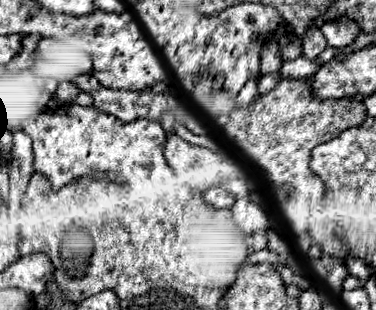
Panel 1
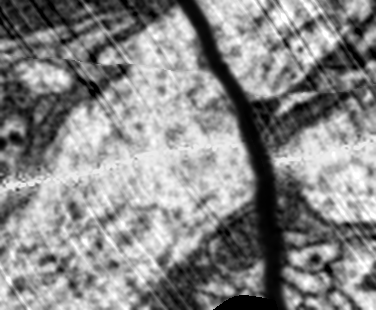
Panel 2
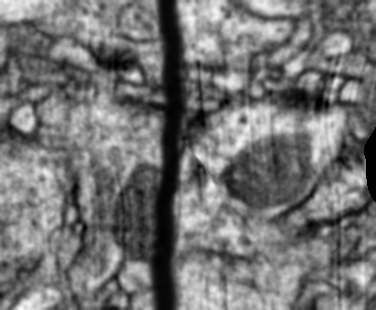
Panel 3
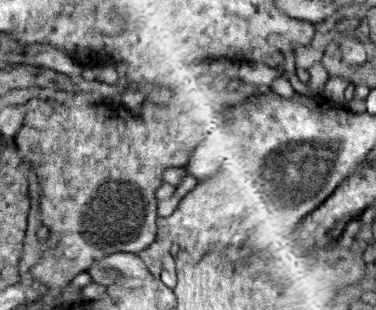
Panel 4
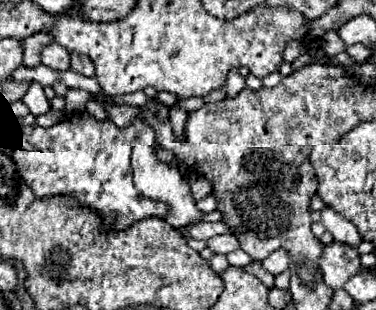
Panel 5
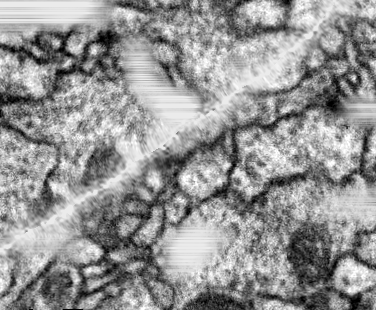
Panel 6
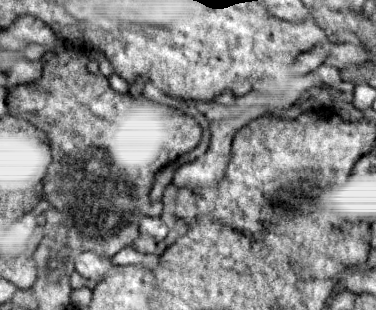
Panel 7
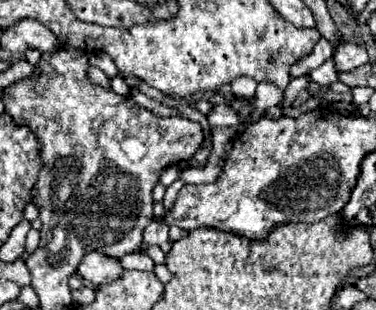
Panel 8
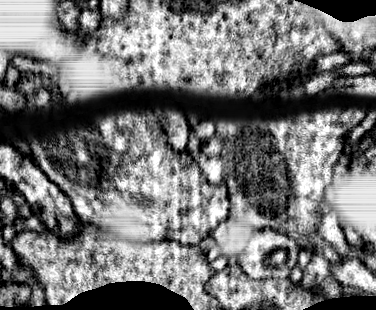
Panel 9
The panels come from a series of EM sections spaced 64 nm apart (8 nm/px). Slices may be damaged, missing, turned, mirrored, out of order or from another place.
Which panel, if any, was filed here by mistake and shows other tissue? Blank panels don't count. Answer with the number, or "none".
2

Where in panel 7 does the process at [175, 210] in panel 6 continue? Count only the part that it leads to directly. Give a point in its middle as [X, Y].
[152, 227]

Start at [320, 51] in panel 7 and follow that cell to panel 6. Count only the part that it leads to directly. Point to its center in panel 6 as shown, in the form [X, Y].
[319, 58]

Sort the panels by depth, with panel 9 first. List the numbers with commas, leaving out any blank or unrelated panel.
9, 4, 3, 8, 7, 5, 1, 6

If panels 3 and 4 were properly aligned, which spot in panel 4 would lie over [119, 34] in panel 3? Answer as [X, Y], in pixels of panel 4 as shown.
[94, 31]

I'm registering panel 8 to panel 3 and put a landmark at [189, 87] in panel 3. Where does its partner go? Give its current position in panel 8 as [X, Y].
[230, 100]

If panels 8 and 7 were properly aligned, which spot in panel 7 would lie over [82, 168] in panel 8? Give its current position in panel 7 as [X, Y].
[85, 165]

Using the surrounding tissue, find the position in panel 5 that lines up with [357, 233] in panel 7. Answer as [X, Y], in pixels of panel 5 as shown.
[4, 227]

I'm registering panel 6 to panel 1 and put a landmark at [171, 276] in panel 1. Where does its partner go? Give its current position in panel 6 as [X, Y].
[208, 282]

